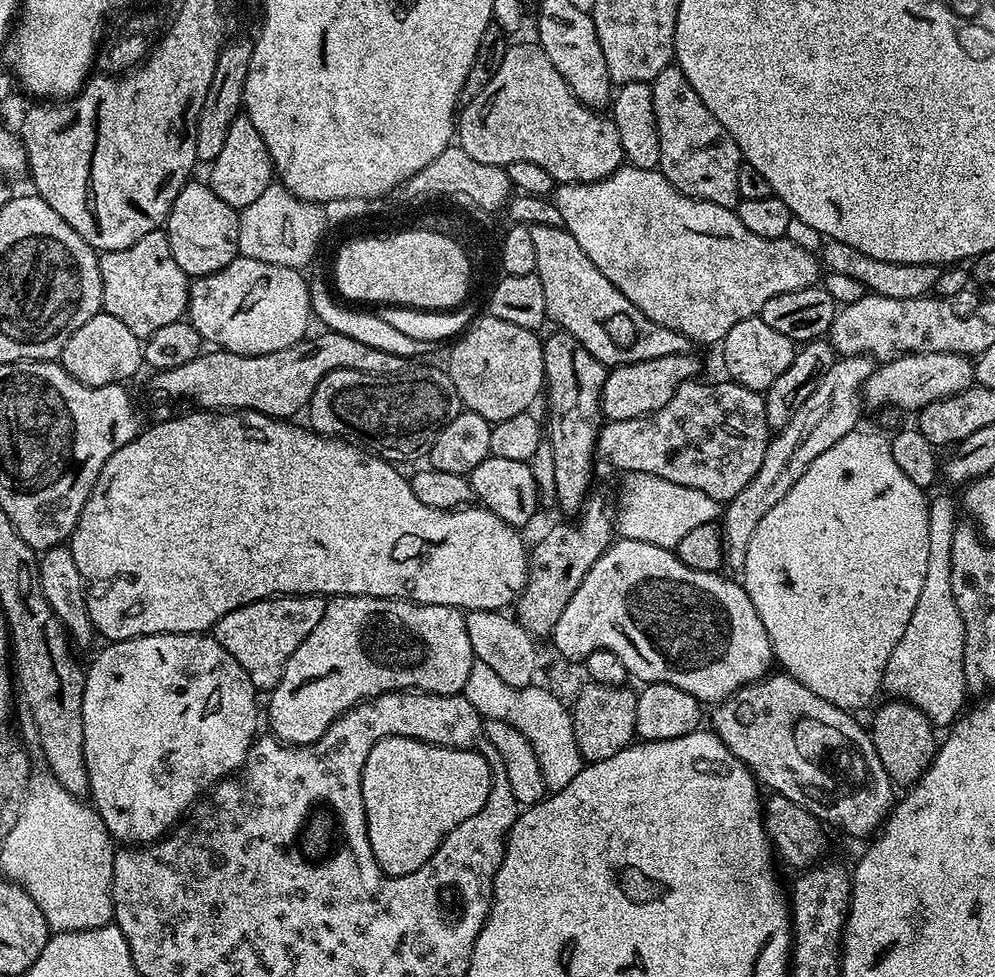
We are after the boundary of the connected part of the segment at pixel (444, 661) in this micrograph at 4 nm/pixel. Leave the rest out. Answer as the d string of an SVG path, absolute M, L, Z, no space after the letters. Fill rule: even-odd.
M333 596L328 600L326 614L322 614L318 626L306 634L302 646L290 654L290 662L286 662L286 670L282 670L282 678L278 686L273 688L268 700L268 724L271 735L284 744L313 744L326 734L326 730L333 724L343 712L348 712L358 704L363 704L366 700L372 700L375 696L380 696L383 692L402 692L405 690L415 690L417 692L433 692L443 696L455 696L463 693L470 677L474 655L471 650L469 635L465 622L465 613L459 608L450 606L438 606L437 604L413 604L411 600L387 600L377 596Z

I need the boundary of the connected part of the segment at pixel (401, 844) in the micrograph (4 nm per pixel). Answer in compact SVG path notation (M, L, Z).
M387 736L374 744L370 750L370 754L367 755L366 762L363 764L360 785L362 786L364 813L367 818L368 841L370 842L371 852L379 864L379 868L386 876L404 877L416 873L435 854L437 849L440 848L440 844L446 834L455 826L464 822L466 818L480 813L489 800L490 790L492 789L492 768L486 762L484 756L477 749L454 748L446 744L445 746L440 746L432 743L428 740L412 739L409 736Z

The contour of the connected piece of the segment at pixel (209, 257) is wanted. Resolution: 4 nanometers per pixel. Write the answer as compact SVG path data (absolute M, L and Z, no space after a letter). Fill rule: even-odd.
M189 182L174 198L174 206L166 221L166 231L170 250L174 253L174 262L190 278L209 276L222 270L230 261L236 259L240 243L240 212L226 206L218 194L214 194L211 184Z

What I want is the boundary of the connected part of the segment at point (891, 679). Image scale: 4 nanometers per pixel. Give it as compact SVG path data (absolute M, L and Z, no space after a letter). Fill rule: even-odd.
M948 496L931 497L928 505L930 558L926 562L926 579L922 581L914 614L910 614L910 626L906 626L902 642L894 646L890 662L886 662L882 685L889 697L905 700L922 710L922 714L940 730L955 724L965 711L964 696L968 692L964 673L966 626L962 614L958 614L958 602L954 602L954 586L950 586L950 554L954 554L954 534L958 527L956 508L958 512L957 501L955 504Z

